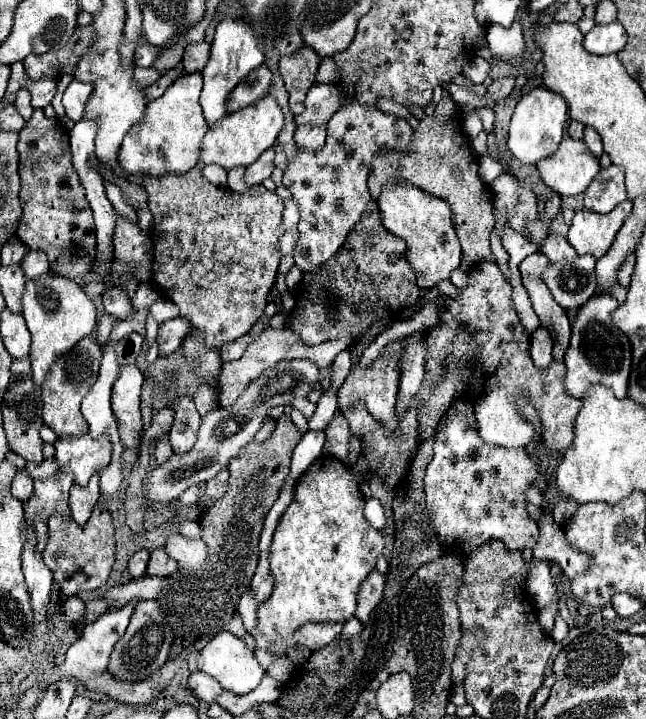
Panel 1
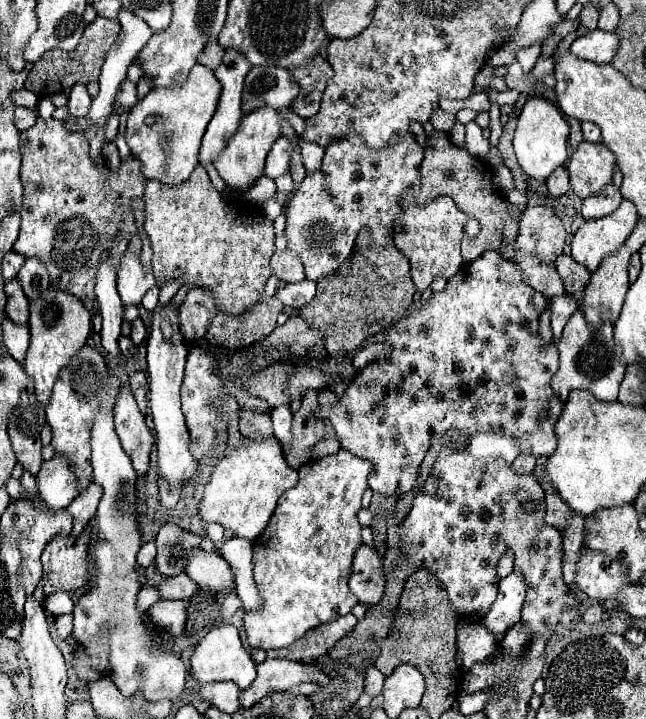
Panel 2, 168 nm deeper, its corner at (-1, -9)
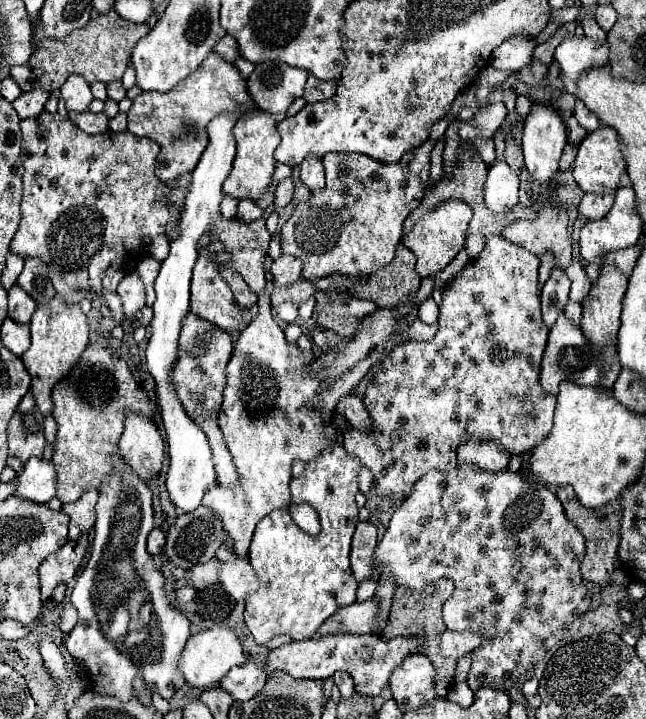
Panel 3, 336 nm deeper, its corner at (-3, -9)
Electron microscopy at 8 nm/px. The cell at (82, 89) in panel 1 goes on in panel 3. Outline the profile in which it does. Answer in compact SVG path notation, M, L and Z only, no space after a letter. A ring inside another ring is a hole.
M70 75L66 79L66 83L62 85L60 93L62 93L62 99L66 101L66 107L70 111L78 111L78 113L88 111L88 105L94 99L90 93L90 85L80 75Z

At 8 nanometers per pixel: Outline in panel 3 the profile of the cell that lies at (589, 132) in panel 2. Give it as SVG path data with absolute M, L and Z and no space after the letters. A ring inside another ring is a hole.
M576 101L576 109L574 109L574 115L578 119L578 123L586 129L586 131L596 131L600 127L598 123L598 117L586 109L586 105L582 105L582 101Z

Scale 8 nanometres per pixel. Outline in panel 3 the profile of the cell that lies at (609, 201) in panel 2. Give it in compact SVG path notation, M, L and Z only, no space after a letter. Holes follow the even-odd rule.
M588 193L582 197L580 205L578 205L578 213L584 215L586 219L602 219L614 203L614 193L606 193L606 195L594 195Z

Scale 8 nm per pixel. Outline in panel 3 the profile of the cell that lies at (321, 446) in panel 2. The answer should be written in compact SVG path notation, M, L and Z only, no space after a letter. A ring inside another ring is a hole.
M260 301L260 311L258 311L258 315L256 315L256 317L252 319L252 323L240 333L240 337L238 337L238 341L236 341L236 345L234 345L234 353L232 353L232 357L230 357L230 361L228 361L228 365L226 365L226 387L224 387L222 409L220 409L220 415L218 415L218 425L220 425L220 429L222 429L222 433L224 433L224 439L226 439L226 445L228 445L232 457L234 457L234 465L238 467L238 473L240 473L239 484L234 485L234 487L222 487L217 479L217 486L221 487L218 487L218 491L210 491L208 495L204 495L202 505L210 507L214 513L220 515L220 519L222 519L222 523L224 523L224 529L228 531L228 535L230 535L232 541L234 541L234 549L236 549L238 557L248 557L248 547L250 547L250 541L252 541L252 535L254 535L254 529L256 529L258 521L260 521L262 517L266 517L272 509L286 507L286 505L290 503L290 487L288 487L288 485L290 485L290 479L292 479L292 463L294 463L294 459L302 459L302 461L308 463L308 461L312 461L314 457L318 457L318 453L322 453L322 449L328 449L330 443L336 441L336 423L334 423L333 420L333 412L336 403L340 402L340 407L342 407L344 416L350 425L353 425L353 427L358 429L370 429L372 427L370 415L368 415L367 410L364 409L364 404L360 397L351 393L347 395L339 395L339 377L338 379L334 379L334 381L328 381L328 379L324 381L324 379L320 377L320 370L317 371L315 369L317 361L318 358L314 357L314 355L312 355L310 359L306 359L306 357L304 357L304 351L302 351L296 343L288 343L288 341L286 341L286 337L284 337L284 329L272 319L272 315L270 315L270 307L264 305L262 301ZM262 307L266 307L266 309L262 309ZM262 441L266 441L266 443L262 445ZM240 485L242 485L242 491L244 491L244 497L242 497L242 499L238 499L238 496L242 496L240 493ZM230 495L235 496L235 501L230 501Z

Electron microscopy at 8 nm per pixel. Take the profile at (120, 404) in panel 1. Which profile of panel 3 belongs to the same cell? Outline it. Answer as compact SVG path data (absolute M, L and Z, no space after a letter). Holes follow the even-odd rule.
M128 413L120 437L120 455L142 481L156 477L164 461L164 439L158 427L148 417Z

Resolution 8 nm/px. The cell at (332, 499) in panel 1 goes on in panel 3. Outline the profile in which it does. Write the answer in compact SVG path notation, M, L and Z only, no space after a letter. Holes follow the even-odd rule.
M334 443L326 451L322 451L316 459L306 463L304 475L294 477L290 481L292 503L296 503L296 505L308 503L316 509L316 513L320 517L320 525L322 525L322 531L318 535L308 535L306 531L302 531L292 521L288 507L274 509L256 525L256 533L252 537L248 557L250 557L254 571L260 577L260 589L256 593L252 593L250 597L246 597L246 609L244 609L244 621L250 629L250 633L254 635L256 643L266 643L280 633L286 633L292 639L308 639L340 607L346 607L356 601L358 581L350 573L348 555L350 555L350 543L352 543L354 529L360 521L358 519L358 505L354 501L354 495L358 493L358 477L356 475L358 475L360 465L362 463L358 461L358 457L346 453L346 449L340 443Z

